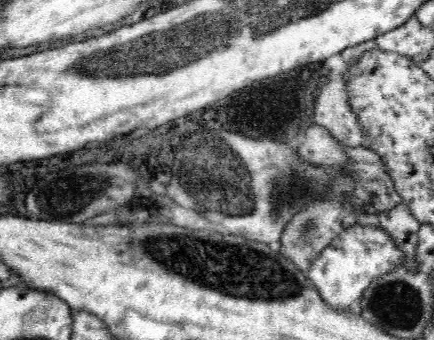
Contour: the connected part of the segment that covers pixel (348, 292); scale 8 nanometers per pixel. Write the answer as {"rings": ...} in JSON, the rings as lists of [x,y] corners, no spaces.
{"rings":[[[354,223],[340,232],[318,254],[318,258],[306,275],[319,290],[319,295],[326,306],[344,310],[344,308],[359,307],[366,288],[380,276],[398,270],[404,265],[404,258],[404,251],[400,250],[392,235],[388,235],[384,229]]]}

